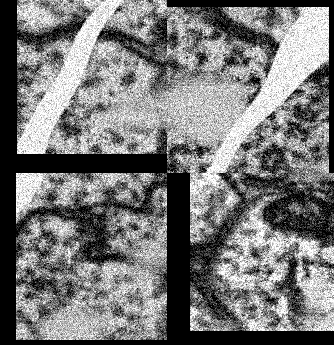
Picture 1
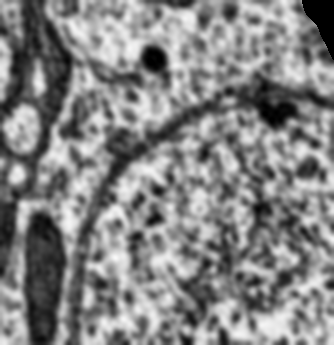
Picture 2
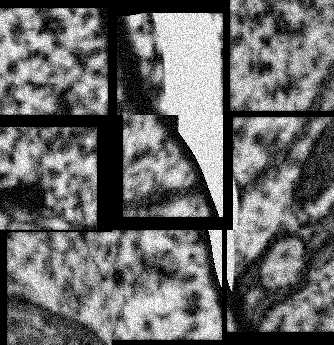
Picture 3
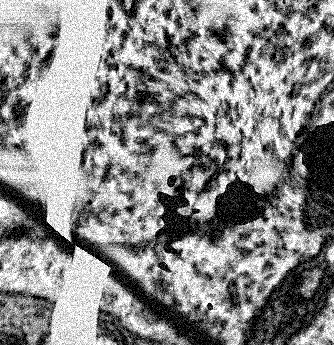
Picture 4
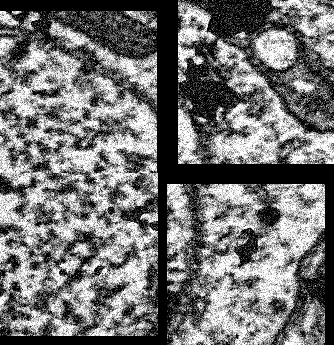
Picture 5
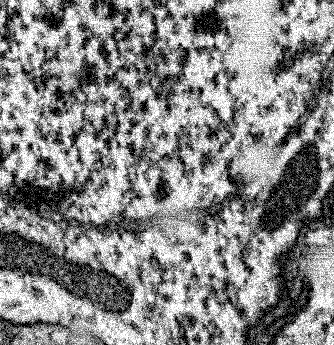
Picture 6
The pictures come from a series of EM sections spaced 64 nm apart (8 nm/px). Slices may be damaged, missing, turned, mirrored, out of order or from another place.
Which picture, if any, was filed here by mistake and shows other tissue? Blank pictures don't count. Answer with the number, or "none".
1

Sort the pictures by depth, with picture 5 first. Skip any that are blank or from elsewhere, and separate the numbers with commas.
5, 2, 3, 4, 6

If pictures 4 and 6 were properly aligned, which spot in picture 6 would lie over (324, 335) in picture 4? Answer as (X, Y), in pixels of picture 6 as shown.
(306, 323)

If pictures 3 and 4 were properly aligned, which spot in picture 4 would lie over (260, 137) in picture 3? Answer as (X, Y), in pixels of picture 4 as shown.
(265, 149)

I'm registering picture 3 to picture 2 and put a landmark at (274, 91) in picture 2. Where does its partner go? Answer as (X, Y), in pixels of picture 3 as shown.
(21, 214)

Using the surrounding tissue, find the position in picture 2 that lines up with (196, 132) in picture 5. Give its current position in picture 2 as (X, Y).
(131, 169)

